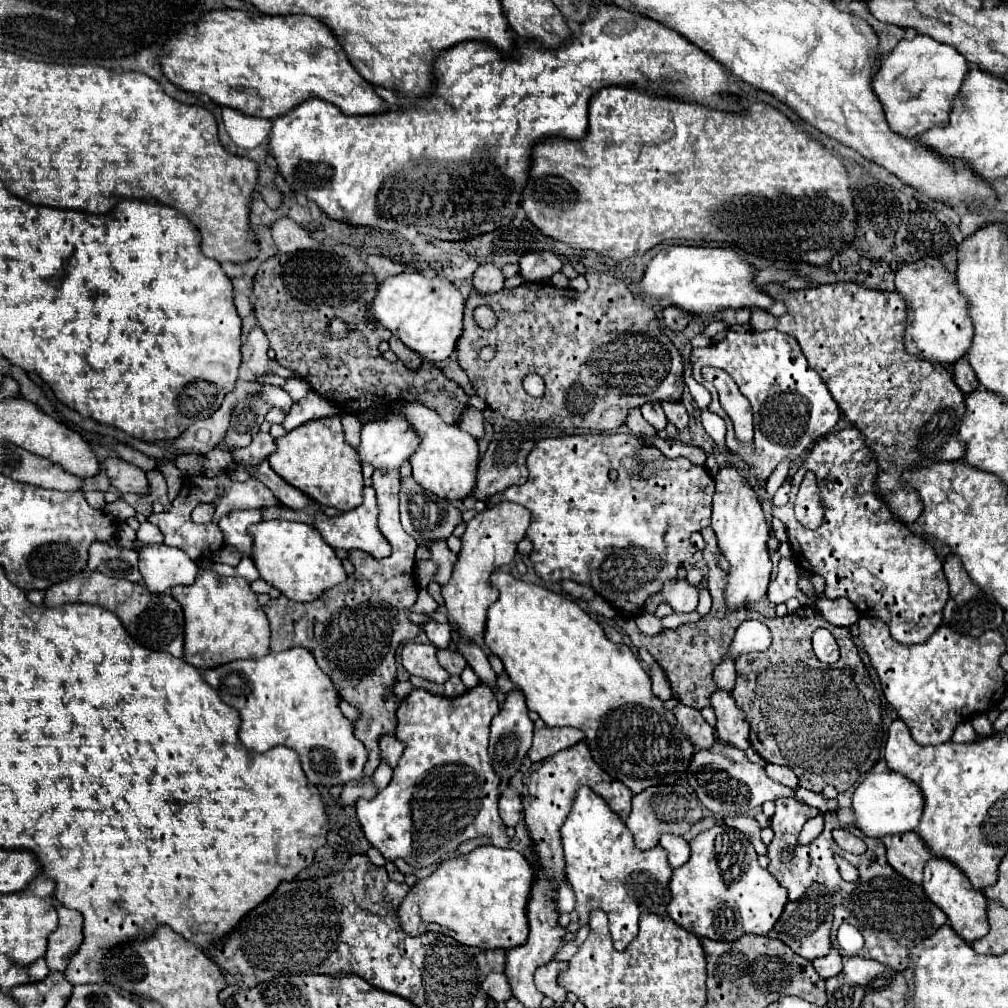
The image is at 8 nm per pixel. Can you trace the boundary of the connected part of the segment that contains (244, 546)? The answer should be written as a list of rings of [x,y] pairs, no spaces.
[[[231,511],[229,515],[221,517],[219,529],[223,531],[223,539],[229,547],[251,557],[253,537],[249,535],[249,527],[259,521],[261,521],[261,511]]]

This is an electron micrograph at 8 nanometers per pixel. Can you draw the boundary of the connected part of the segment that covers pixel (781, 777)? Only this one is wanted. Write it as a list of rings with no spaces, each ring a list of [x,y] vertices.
[[[765,765],[765,773],[773,779],[773,781],[777,781],[777,783],[781,783],[781,785],[787,785],[787,787],[791,787],[791,789],[795,789],[797,787],[797,777],[793,775],[793,771],[789,769],[789,767],[783,767],[783,765]]]

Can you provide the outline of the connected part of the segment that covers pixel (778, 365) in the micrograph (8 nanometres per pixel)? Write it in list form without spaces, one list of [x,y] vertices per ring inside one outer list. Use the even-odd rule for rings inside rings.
[[[729,329],[725,341],[703,349],[693,349],[689,361],[693,367],[693,379],[711,393],[711,403],[707,409],[721,415],[727,423],[727,449],[745,461],[761,485],[765,485],[769,475],[783,459],[789,459],[791,465],[797,465],[809,451],[811,443],[815,445],[825,433],[829,433],[841,417],[837,403],[833,397],[829,397],[823,379],[809,367],[797,339],[775,329],[763,333],[739,333]],[[703,365],[727,371],[735,379],[739,391],[749,399],[755,417],[753,451],[737,443],[733,435],[733,423],[719,403],[717,389],[701,377]]]

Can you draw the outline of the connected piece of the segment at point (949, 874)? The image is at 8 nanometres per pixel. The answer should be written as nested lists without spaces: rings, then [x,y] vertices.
[[[929,859],[923,871],[923,883],[921,883],[925,895],[929,895],[931,903],[935,903],[949,919],[951,929],[963,937],[967,943],[973,943],[977,939],[981,939],[983,935],[987,935],[989,925],[987,925],[987,899],[983,897],[983,891],[973,889],[973,885],[969,883],[969,879],[957,869],[953,867],[949,861],[945,859]]]

